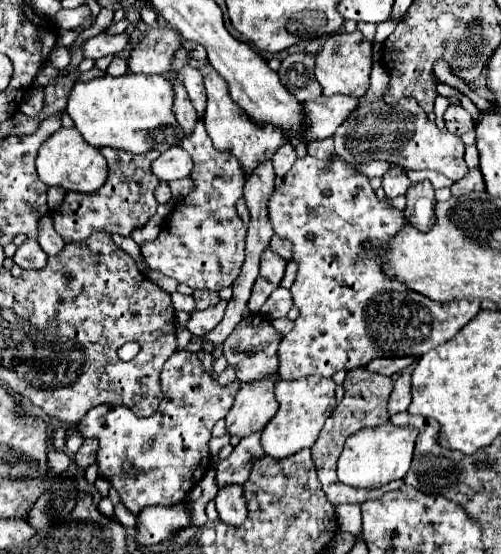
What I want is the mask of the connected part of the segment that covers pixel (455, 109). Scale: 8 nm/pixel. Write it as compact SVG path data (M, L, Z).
M449 105L449 109L443 115L443 121L447 129L455 135L463 135L473 129L473 117L461 105Z

